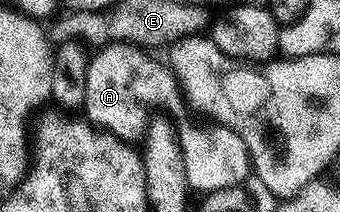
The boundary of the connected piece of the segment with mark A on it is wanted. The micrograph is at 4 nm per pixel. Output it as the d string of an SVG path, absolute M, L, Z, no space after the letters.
M108 43L95 54L88 60L86 97L82 108L83 118L93 127L109 131L111 135L117 135L125 141L139 140L153 114L152 106L161 103L168 110L176 111L176 133L180 136L180 145L184 149L186 177L193 192L207 193L214 189L237 187L249 178L250 160L242 137L238 137L238 133L234 133L229 127L199 127L192 123L188 116L189 108L171 66L151 59L148 56L151 54L135 43Z

